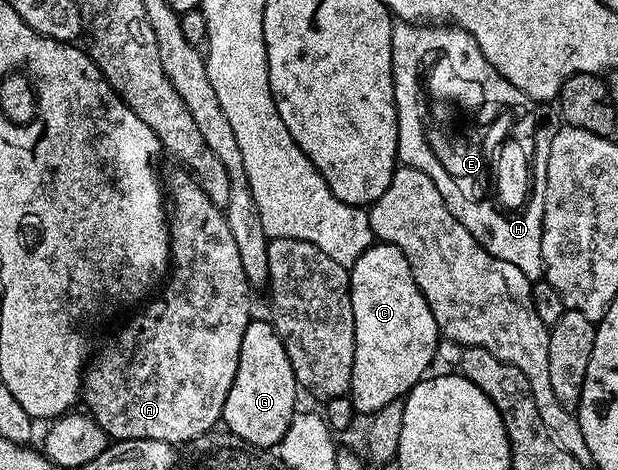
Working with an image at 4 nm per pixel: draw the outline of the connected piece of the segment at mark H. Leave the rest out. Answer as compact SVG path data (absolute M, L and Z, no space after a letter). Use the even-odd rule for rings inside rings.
M421 25L417 31L392 31L392 67L393 67L393 85L396 94L396 112L398 113L398 145L397 156L399 162L405 167L413 167L422 173L426 173L426 177L430 177L430 181L434 181L434 185L438 185L438 193L442 193L442 197L446 201L446 205L450 209L450 213L454 213L456 220L466 228L472 236L477 239L481 247L485 247L490 254L502 261L510 261L510 265L514 265L514 269L522 269L522 273L530 281L539 280L544 274L544 258L542 257L542 229L544 228L544 194L546 193L546 161L550 157L550 141L554 141L558 130L558 115L555 110L552 111L547 102L537 101L530 98L526 93L522 93L522 89L518 89L514 85L510 85L510 81L506 81L506 77L502 77L498 73L498 69L494 69L494 65L490 65L490 61L486 61L486 57L482 53L482 49L474 41L474 37L463 29L453 30L448 25ZM442 63L450 63L452 71L458 73L454 77L452 83L448 83L448 87L456 93L456 107L452 109L452 117L454 117L454 125L466 125L466 123L482 123L486 111L492 111L500 121L506 119L506 111L508 111L508 101L512 101L512 107L520 107L520 111L528 113L534 121L536 127L542 127L542 131L538 133L538 149L536 149L536 193L532 199L530 207L516 207L516 205L508 205L504 203L502 195L498 189L490 191L486 197L474 197L474 205L468 205L466 199L462 197L460 191L456 191L456 185L452 183L452 179L442 171L442 167L436 163L436 159L432 159L430 151L428 151L428 143L422 139L420 135L420 93L424 93L424 75L428 71L434 71L442 65Z

